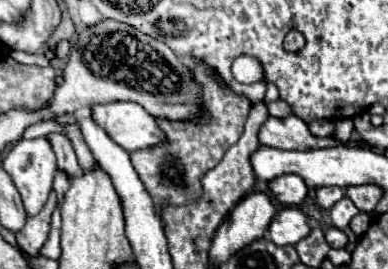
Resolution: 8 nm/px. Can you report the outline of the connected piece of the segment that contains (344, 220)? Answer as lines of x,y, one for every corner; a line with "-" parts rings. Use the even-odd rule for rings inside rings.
344,197
342,201
338,201
338,203
332,207
332,211
330,211
330,219
332,219
334,227
338,227
340,231
344,231
350,241
356,241
356,239
358,239
358,237
352,233
352,229
350,229
350,219
356,217
358,213
360,213
360,209
358,209
348,197

